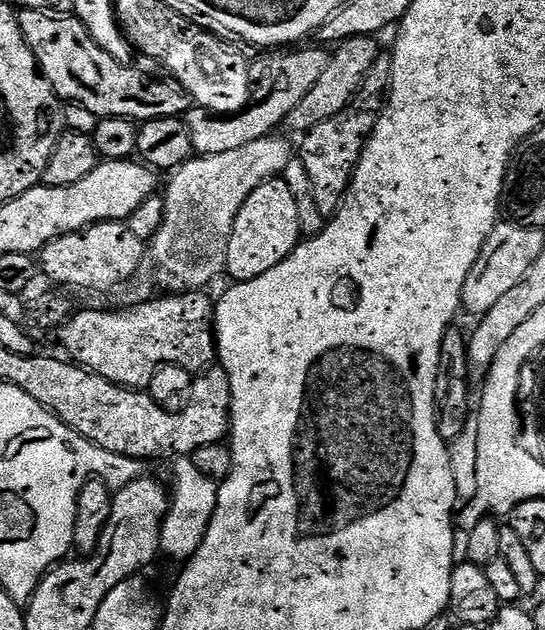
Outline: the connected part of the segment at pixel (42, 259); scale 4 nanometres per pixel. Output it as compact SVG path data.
M117 221L115 223L95 223L94 225L90 225L89 227L82 228L81 231L75 231L74 233L66 233L62 237L58 237L54 241L50 241L46 246L44 246L44 250L39 252L38 255L38 267L41 272L44 271L49 275L50 278L53 279L53 284L56 285L68 285L64 283L70 283L74 287L116 287L119 283L124 283L127 279L132 279L136 275L136 270L140 267L140 262L146 259L146 243L145 240L139 239L138 237L134 237L134 233L130 233L130 229L128 228L127 222Z

